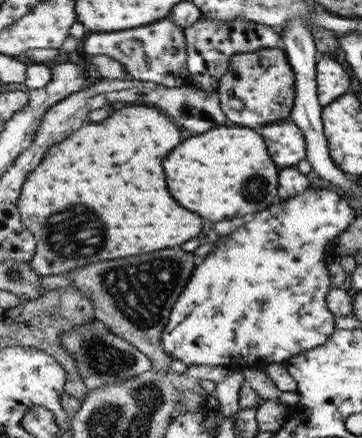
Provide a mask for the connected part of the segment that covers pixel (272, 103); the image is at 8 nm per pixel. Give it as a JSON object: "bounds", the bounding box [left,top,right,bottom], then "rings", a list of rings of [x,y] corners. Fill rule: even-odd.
{"bounds":[217,48,296,129],"rings":[[[266,48],[257,52],[238,53],[232,57],[230,67],[224,76],[220,77],[217,89],[220,105],[229,115],[229,121],[255,129],[289,117],[295,97],[296,80],[292,64],[287,63],[287,56],[288,54],[283,53],[281,48]],[[231,99],[241,101],[241,107],[233,109],[229,104]]]}

